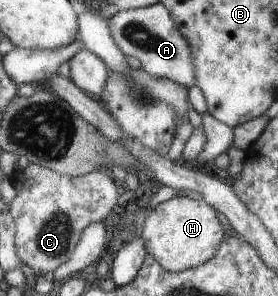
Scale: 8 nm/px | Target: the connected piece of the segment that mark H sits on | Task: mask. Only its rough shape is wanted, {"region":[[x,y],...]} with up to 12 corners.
{"region":[[175,196],[142,218],[146,255],[171,273],[223,240],[206,198]]}

